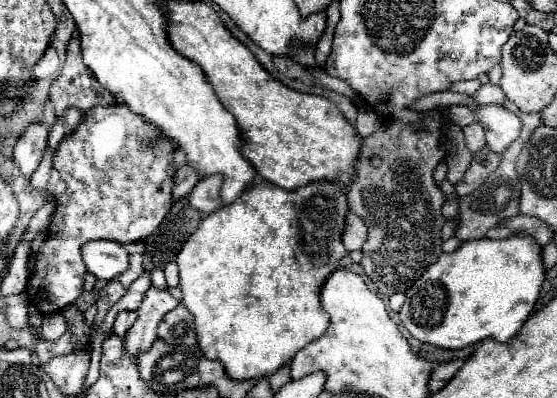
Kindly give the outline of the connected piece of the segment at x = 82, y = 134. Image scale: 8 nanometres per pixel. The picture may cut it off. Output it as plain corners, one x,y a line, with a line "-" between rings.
127,104
93,106
81,120
81,124
61,140
53,156
53,166
67,182
65,192
57,198
57,208
49,224
49,236
35,252
33,276
27,282
29,302
41,314
55,314
65,306
71,306
83,294
83,280
87,268
81,258
81,246
89,240
115,240
121,244
133,244
151,236
165,214
173,206
173,156
177,144
161,134
155,124
129,110

